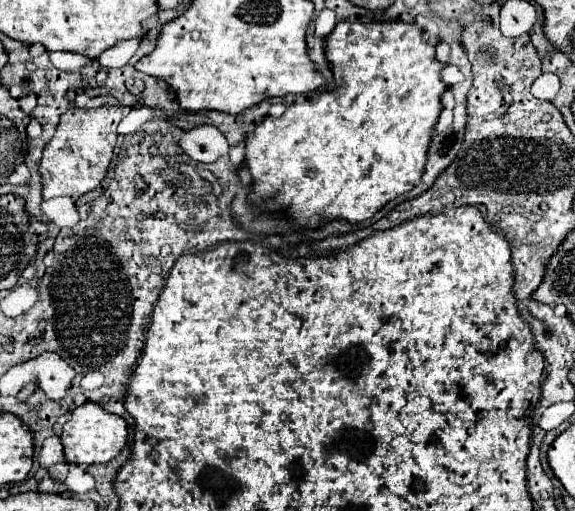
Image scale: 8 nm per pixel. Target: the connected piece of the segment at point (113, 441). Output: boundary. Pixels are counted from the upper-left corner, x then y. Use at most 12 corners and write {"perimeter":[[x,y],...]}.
{"perimeter":[[84,403],[64,423],[68,463],[112,461],[128,425],[98,403]]}

